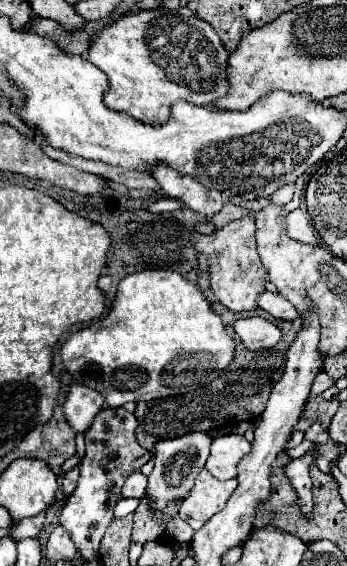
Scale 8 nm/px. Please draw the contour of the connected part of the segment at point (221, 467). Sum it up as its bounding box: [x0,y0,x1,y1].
[206,435,250,479]

